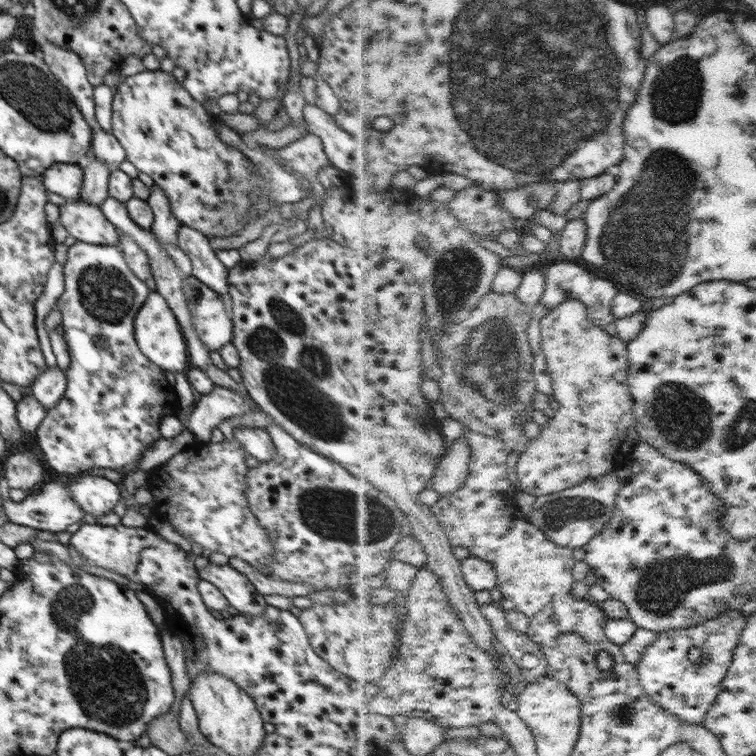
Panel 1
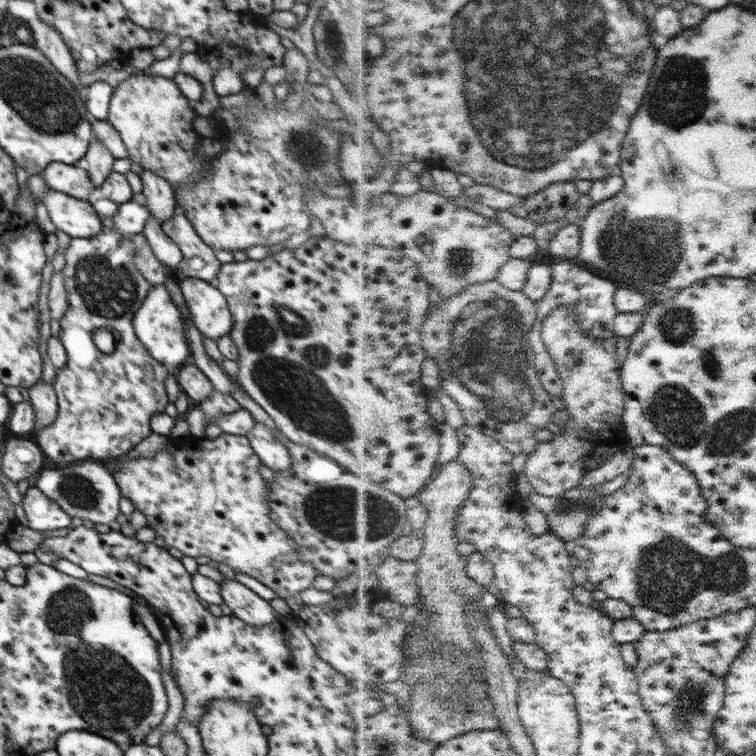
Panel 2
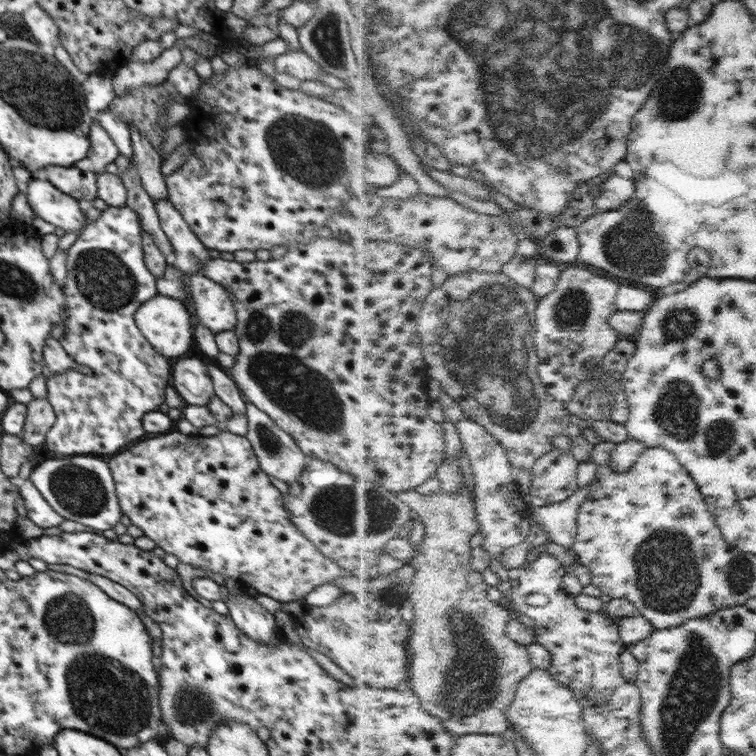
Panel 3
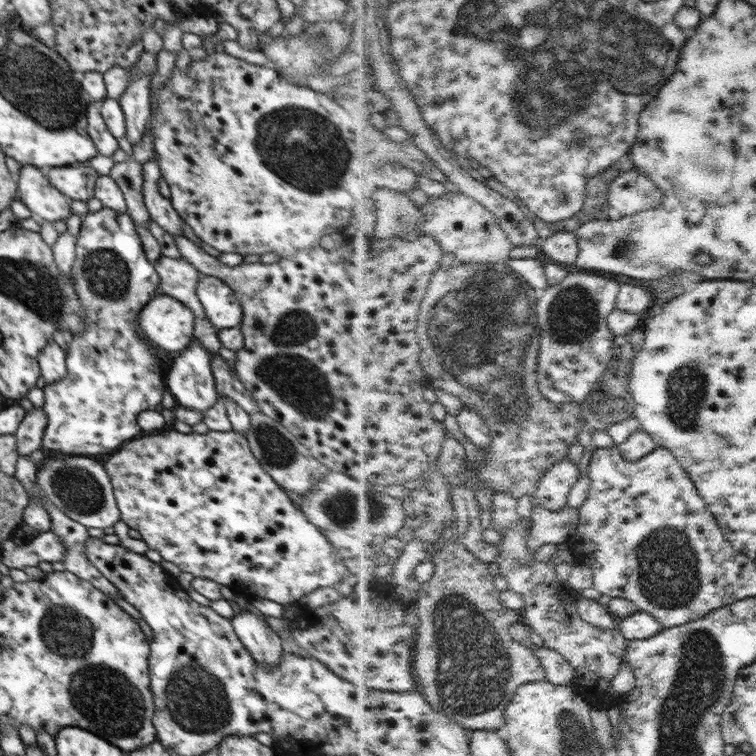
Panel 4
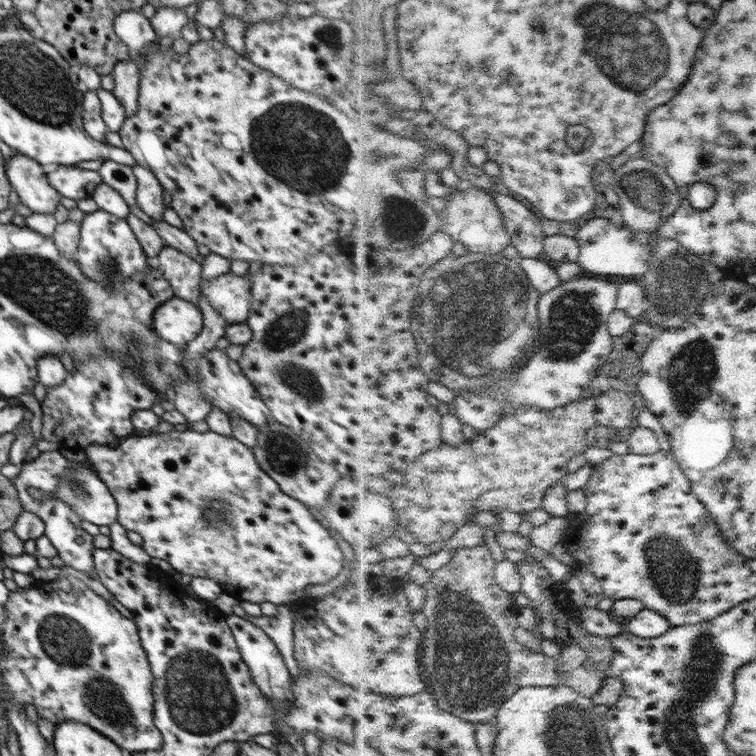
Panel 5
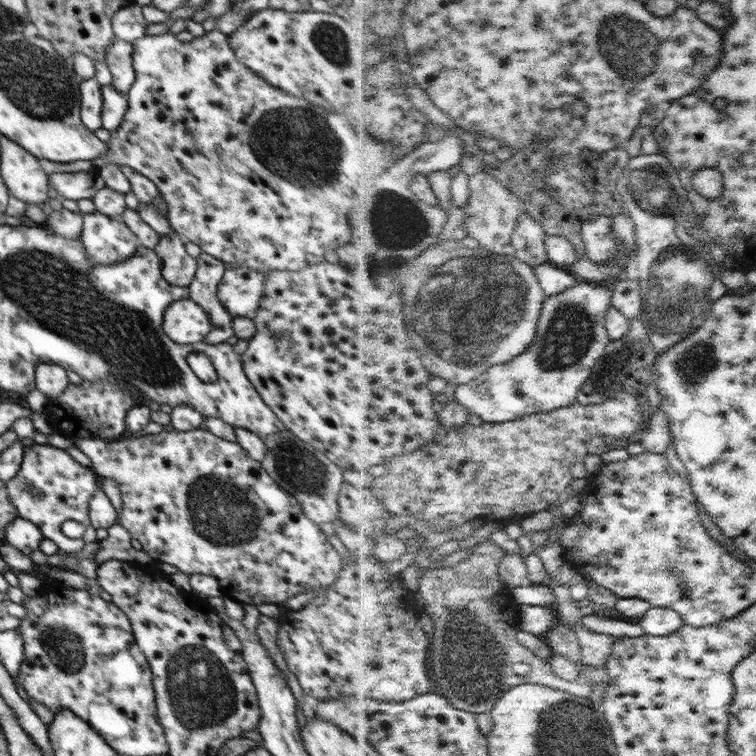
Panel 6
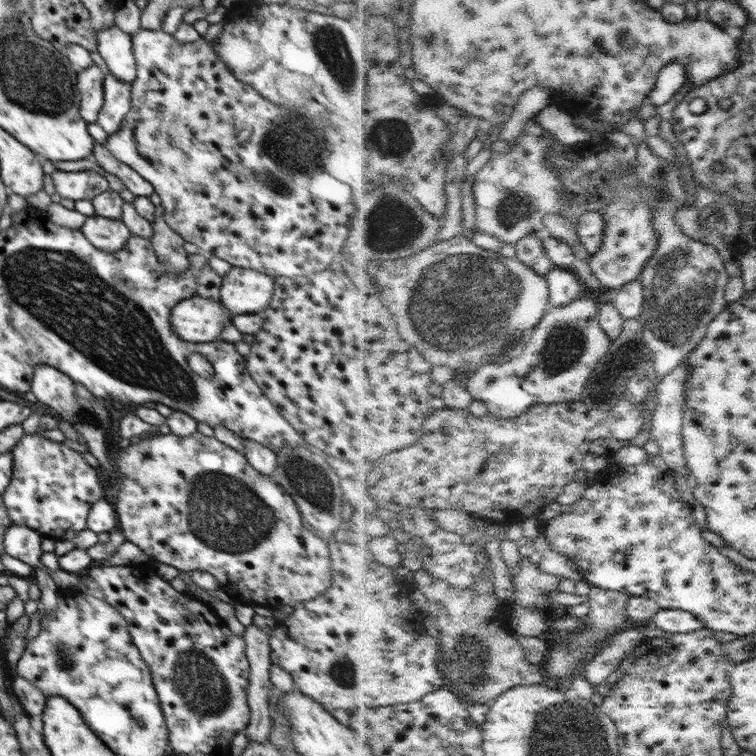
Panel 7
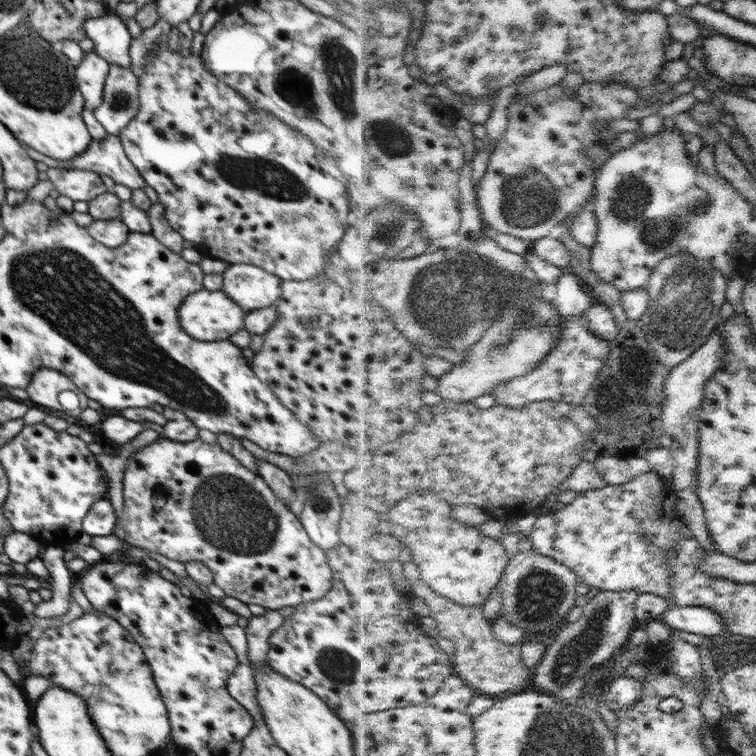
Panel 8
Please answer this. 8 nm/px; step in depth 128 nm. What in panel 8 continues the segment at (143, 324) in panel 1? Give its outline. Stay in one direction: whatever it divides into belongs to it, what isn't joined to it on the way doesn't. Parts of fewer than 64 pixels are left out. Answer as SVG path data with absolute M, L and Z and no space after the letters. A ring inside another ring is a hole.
M198 290L189 294L178 308L179 323L184 332L196 340L206 342L223 341L240 329L244 329L246 310L242 310L222 290Z

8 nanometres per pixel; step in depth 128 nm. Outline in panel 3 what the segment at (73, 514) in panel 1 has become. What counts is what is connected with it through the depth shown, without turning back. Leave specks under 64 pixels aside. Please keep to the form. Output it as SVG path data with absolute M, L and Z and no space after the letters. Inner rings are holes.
M30 479L18 482L19 492L22 496L27 510L27 517L40 528L50 528L50 526L60 526L65 518L60 516L44 500L40 491L32 484Z

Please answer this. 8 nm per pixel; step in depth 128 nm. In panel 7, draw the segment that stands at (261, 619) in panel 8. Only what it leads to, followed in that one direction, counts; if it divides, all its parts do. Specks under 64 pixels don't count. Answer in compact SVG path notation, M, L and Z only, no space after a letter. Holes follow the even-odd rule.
M254 624L245 627L244 635L242 636L246 643L245 653L251 666L249 674L249 684L246 692L248 696L248 704L251 710L251 717L248 726L243 730L248 740L255 740L256 742L265 742L269 738L271 732L272 719L269 713L270 697L281 696L281 691L272 684L270 679L271 662L271 646L269 645L269 636L267 636L263 629L258 628Z

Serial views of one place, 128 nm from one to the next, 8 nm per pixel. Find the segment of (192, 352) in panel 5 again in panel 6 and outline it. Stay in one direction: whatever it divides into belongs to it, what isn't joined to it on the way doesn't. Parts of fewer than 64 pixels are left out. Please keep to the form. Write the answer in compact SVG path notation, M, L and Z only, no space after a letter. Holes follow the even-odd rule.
M202 252L197 258L197 271L188 286L188 298L207 311L212 330L203 338L208 344L224 343L234 336L233 316L222 306L217 297L217 286L226 268L224 263Z

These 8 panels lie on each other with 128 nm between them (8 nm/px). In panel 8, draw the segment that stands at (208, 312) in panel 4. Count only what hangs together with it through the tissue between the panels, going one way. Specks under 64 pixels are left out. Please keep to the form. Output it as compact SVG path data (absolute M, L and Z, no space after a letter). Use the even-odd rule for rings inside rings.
M231 264L223 273L221 290L242 310L251 311L274 304L280 298L281 282L258 266Z

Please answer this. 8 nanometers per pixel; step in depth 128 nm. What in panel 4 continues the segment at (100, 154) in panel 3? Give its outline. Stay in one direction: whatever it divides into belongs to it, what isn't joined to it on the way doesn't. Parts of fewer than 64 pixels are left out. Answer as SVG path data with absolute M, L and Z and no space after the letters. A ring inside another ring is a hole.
M90 102L86 110L87 134L96 146L96 151L102 156L112 157L119 149L117 139L110 135L106 123L100 113L101 102Z

